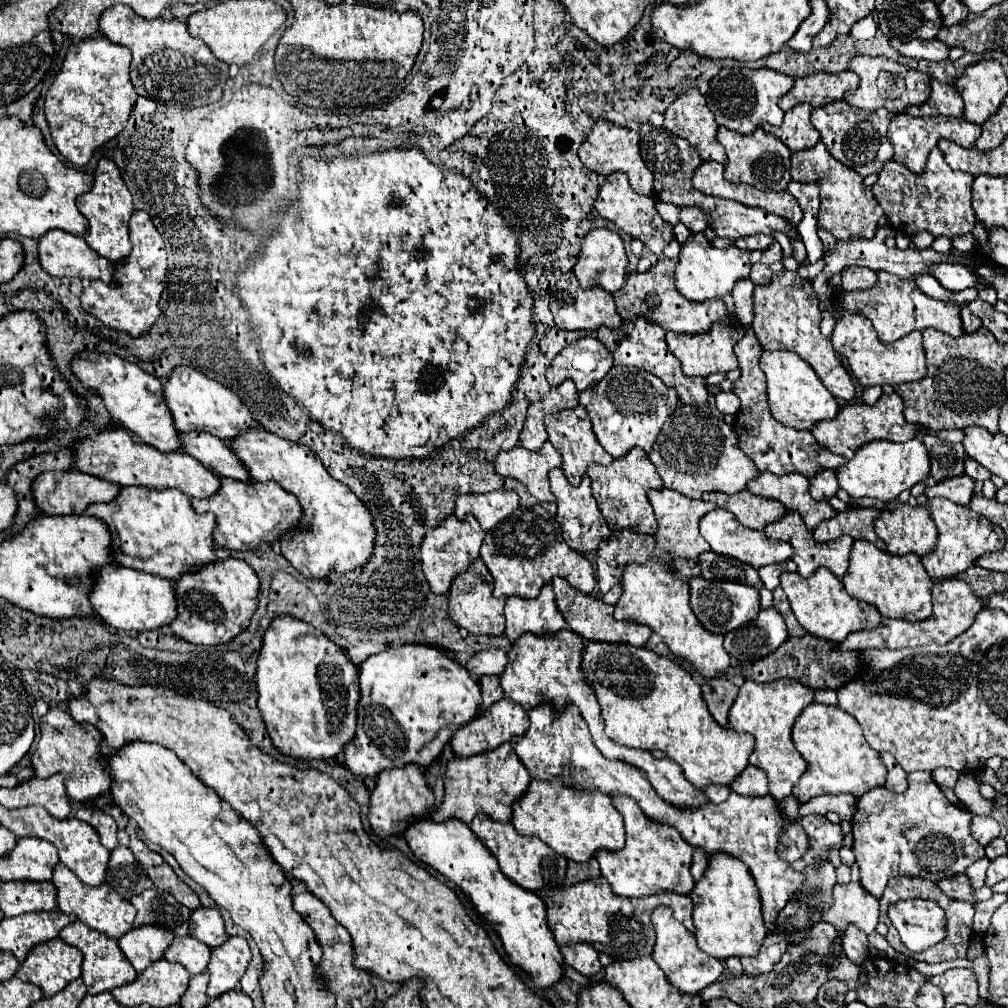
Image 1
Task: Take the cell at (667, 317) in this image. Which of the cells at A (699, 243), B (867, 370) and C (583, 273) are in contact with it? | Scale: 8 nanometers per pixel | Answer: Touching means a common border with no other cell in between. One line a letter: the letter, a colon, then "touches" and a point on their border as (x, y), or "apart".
A: touches (683, 295)
B: apart
C: touches (622, 284)

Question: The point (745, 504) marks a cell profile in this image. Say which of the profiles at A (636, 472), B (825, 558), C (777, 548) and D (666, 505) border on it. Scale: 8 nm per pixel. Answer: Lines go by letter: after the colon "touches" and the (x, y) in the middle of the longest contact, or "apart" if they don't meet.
A: apart
B: touches (775, 522)
C: touches (738, 520)
D: touches (710, 501)

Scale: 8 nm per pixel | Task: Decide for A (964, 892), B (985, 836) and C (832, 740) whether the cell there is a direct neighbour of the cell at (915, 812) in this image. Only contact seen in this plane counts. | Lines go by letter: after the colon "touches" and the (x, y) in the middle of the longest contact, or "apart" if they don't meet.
A: touches (951, 877)
B: touches (972, 834)
C: touches (869, 791)

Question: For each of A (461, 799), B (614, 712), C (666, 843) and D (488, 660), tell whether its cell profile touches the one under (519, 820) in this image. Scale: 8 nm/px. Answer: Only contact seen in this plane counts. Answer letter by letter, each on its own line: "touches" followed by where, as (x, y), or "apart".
A: touches (519, 800)
B: apart
C: touches (624, 829)
D: apart

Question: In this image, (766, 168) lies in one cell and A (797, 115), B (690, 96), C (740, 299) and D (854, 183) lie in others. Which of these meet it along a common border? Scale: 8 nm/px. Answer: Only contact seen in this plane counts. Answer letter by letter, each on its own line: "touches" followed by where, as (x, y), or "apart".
A: touches (776, 138)
B: touches (722, 146)
C: apart
D: touches (789, 167)

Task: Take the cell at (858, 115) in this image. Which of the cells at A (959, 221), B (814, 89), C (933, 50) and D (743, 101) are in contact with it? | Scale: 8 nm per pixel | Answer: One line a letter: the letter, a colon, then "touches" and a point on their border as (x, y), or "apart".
A: touches (884, 166)
B: touches (828, 103)
C: apart
D: apart

